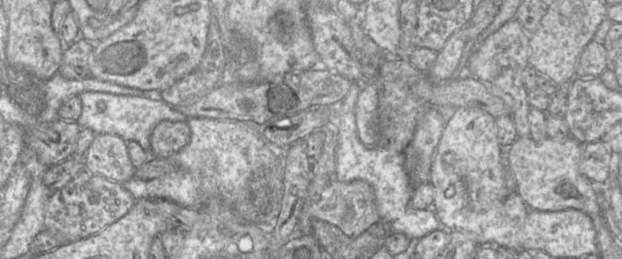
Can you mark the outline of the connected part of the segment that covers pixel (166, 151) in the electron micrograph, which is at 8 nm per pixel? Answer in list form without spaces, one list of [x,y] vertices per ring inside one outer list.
[[[163,120],[156,125],[150,137],[151,157],[168,158],[187,145],[191,130],[187,123]]]

